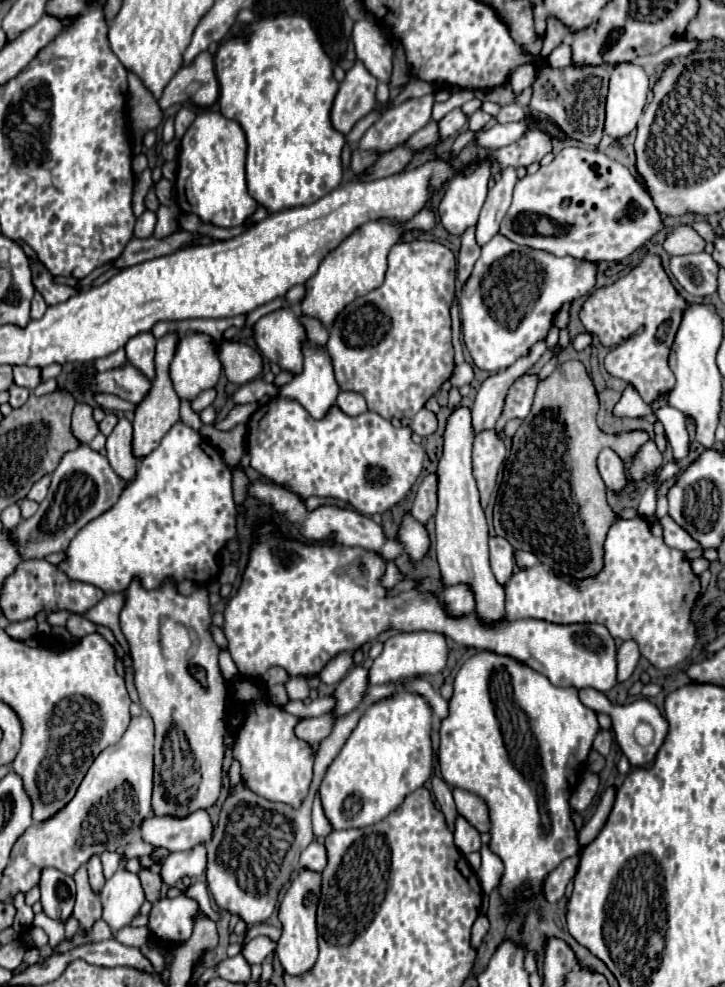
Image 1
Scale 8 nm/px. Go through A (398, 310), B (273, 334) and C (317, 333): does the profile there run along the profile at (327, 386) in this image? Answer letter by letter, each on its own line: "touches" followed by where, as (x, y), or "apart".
A: touches (332, 368)
B: touches (302, 357)
C: touches (316, 344)

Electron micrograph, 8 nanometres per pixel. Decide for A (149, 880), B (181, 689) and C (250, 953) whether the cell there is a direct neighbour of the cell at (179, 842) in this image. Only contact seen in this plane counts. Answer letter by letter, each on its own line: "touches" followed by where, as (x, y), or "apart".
A: apart
B: touches (179, 817)
C: apart

